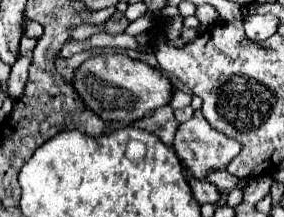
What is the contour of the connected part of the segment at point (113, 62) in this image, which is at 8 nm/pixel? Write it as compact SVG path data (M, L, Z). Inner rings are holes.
M103 55L87 59L77 71L73 79L73 87L77 87L77 93L85 101L85 105L99 113L103 121L119 121L119 123L133 123L137 119L143 119L151 115L155 109L167 105L173 95L173 85L167 77L163 77L157 69L149 67L143 61L133 61L127 55Z

